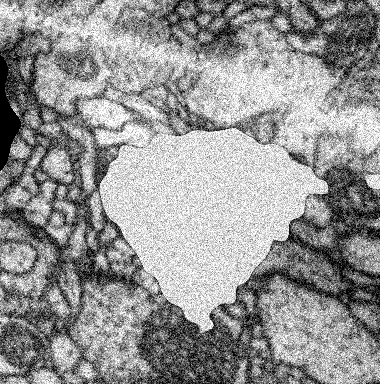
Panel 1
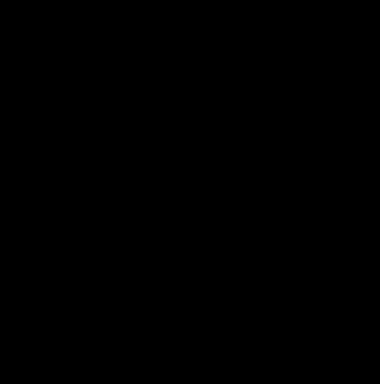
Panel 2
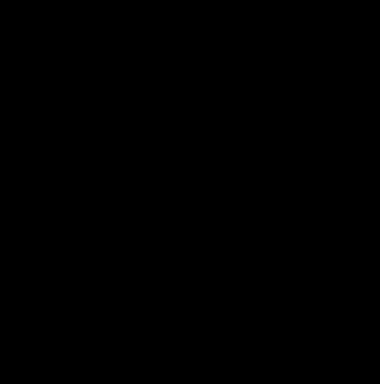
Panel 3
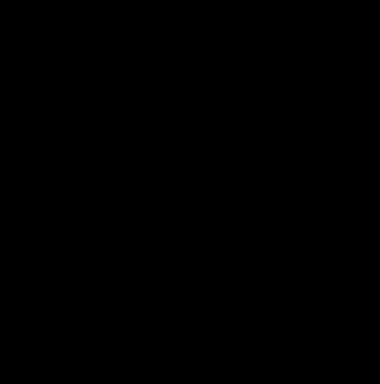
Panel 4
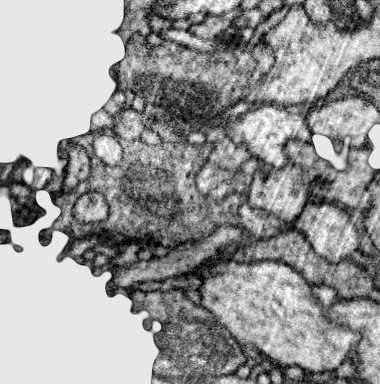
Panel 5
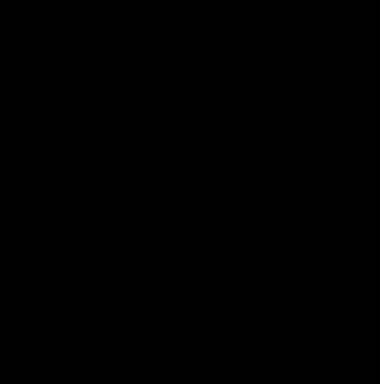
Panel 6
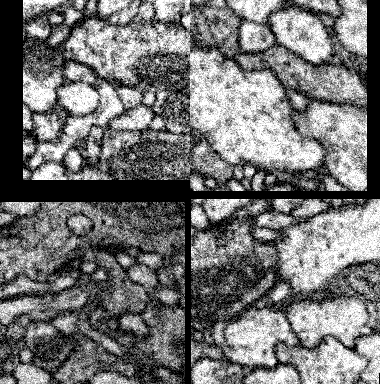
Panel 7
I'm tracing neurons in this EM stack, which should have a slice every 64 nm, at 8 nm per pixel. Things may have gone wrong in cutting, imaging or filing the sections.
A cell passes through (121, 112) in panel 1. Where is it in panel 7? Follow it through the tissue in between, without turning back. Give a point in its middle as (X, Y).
(77, 98)

